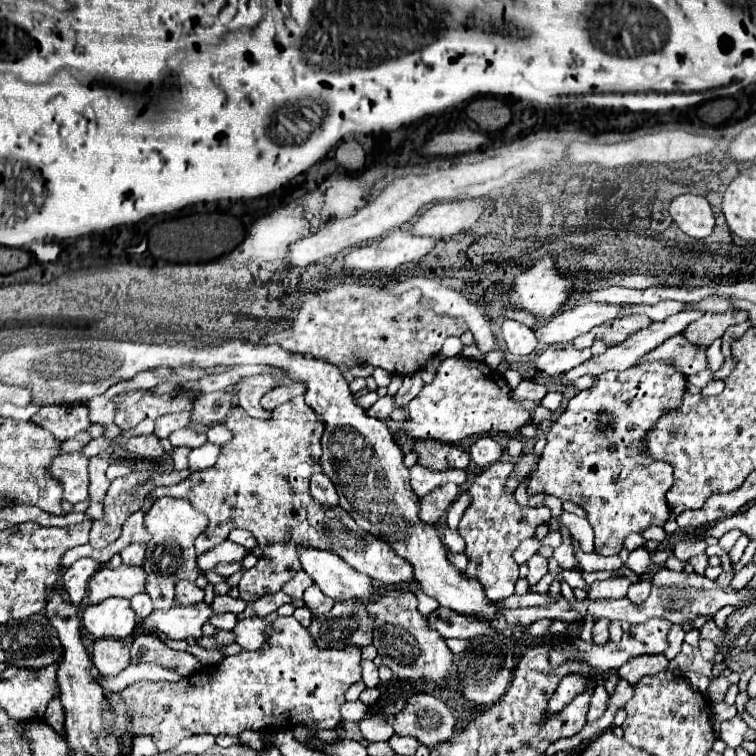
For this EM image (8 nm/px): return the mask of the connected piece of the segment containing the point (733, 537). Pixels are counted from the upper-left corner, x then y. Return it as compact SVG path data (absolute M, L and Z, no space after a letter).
M729 530L727 534L723 534L721 538L719 538L719 546L725 550L725 552L729 552L731 548L733 548L733 544L737 542L737 538L741 536L741 532L739 530Z

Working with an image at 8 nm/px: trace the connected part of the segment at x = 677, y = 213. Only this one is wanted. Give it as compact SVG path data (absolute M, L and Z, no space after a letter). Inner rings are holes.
M681 194L669 206L671 218L691 238L705 238L713 232L715 216L709 202L703 196Z

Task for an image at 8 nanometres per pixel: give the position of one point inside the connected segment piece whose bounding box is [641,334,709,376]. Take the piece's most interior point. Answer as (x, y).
(691, 358)

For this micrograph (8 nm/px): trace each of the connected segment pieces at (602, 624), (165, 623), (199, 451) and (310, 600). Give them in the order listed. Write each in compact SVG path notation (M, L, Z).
M597 620L593 626L593 642L607 644L609 642L609 620Z
M205 602L189 606L171 606L169 610L153 610L139 624L149 632L163 632L171 640L185 640L189 636L201 638L201 626L211 616L211 606Z
M211 442L191 450L191 454L189 454L189 472L195 474L197 470L205 470L205 468L213 466L217 462L217 456L219 456L219 446L215 446Z
M311 586L305 590L303 594L303 602L309 606L309 610L313 612L313 616L323 616L325 612L329 612L333 608L333 600L329 596L325 596L317 586Z

